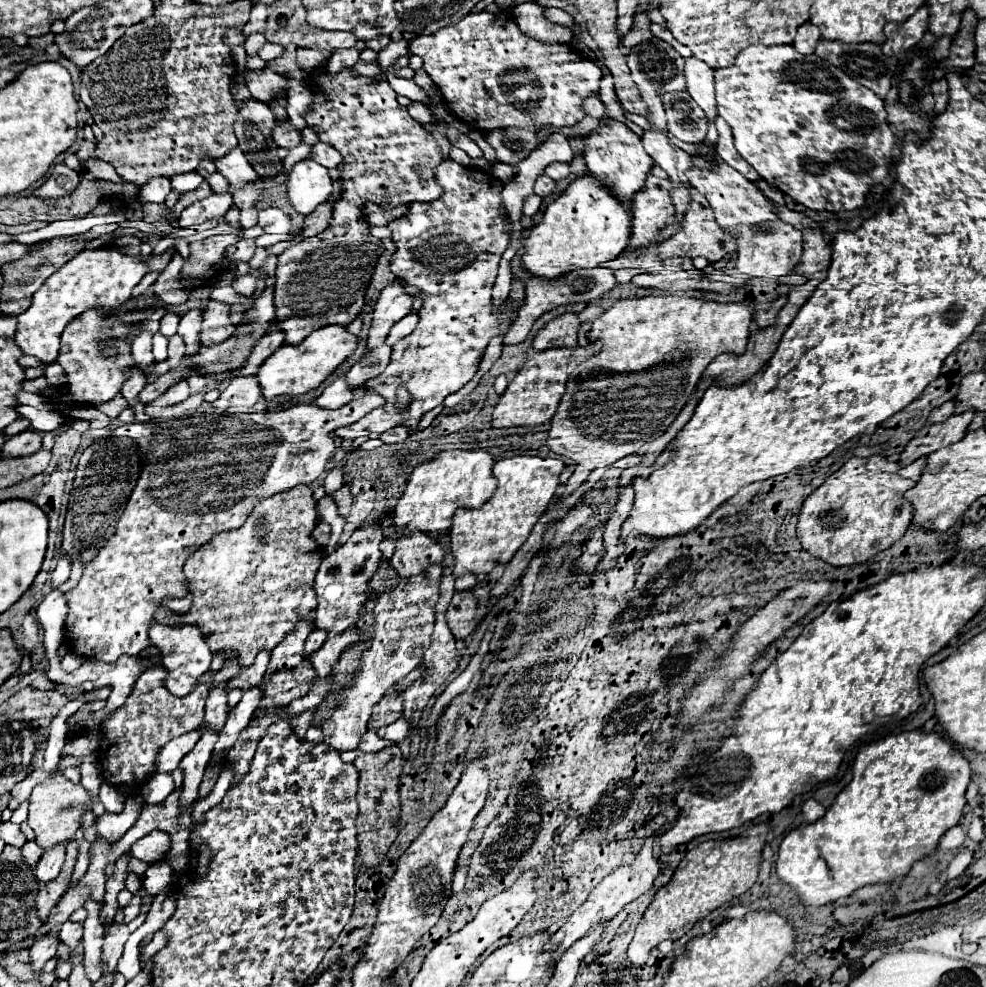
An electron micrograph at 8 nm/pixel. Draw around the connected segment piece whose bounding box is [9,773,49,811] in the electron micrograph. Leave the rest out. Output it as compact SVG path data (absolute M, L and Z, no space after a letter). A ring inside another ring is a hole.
M31 773L29 777L25 777L25 781L17 783L17 785L9 791L9 809L13 811L13 809L19 807L19 803L23 803L25 799L29 799L33 787L35 787L39 781L43 781L45 777L49 777L49 775L47 775L47 773Z

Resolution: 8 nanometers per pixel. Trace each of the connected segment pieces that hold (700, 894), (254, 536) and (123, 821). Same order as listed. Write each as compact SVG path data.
M765 825L763 835L749 835L749 837L735 837L727 841L703 841L695 849L687 851L683 861L677 865L671 881L661 887L651 905L645 909L635 937L629 945L629 961L637 967L645 965L649 951L657 947L665 939L679 939L685 935L699 919L707 917L713 909L721 907L723 903L731 901L733 897L743 895L755 881L761 863L761 849L767 843L769 825Z
M297 485L297 489L287 489L285 493L277 493L273 497L267 497L265 501L259 501L255 505L255 509L251 511L251 515L247 517L247 521L239 527L239 529L231 529L231 531L225 531L225 533L217 533L217 537L213 537L213 541L207 541L205 545L201 545L201 549L197 549L197 553L193 553L189 557L189 561L185 563L185 579L189 583L189 591L193 593L193 605L191 609L187 611L187 615L183 617L181 623L197 623L207 639L207 645L209 649L215 653L215 651L225 651L225 657L229 655L237 655L239 657L239 663L241 665L251 665L257 651L261 649L273 649L289 631L293 631L295 627L295 621L301 619L301 617L311 617L315 619L311 613L315 611L313 605L315 603L307 603L307 597L313 589L313 579L315 579L315 573L321 565L321 559L323 559L323 553L321 547L311 539L311 531L313 527L317 525L317 513L315 513L315 501L313 501L313 491L309 489L309 485Z
M133 795L125 801L125 809L115 815L115 813L103 813L101 817L95 819L95 827L99 837L105 837L107 841L117 841L125 829L129 829L129 825L133 825L133 821L137 821L137 811L141 811L143 805L143 797L141 795Z

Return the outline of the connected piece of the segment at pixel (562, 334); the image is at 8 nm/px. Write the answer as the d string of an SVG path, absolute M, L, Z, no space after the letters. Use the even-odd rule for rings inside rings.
M565 313L551 319L543 329L537 331L533 339L533 347L537 351L553 349L553 347L575 347L577 345L577 331L579 319L575 313Z

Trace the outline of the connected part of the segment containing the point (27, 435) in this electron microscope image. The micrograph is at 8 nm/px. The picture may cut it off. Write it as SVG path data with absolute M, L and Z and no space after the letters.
M21 431L13 437L7 437L3 449L1 449L1 457L19 457L19 455L31 455L37 449L41 449L41 435L37 431Z

